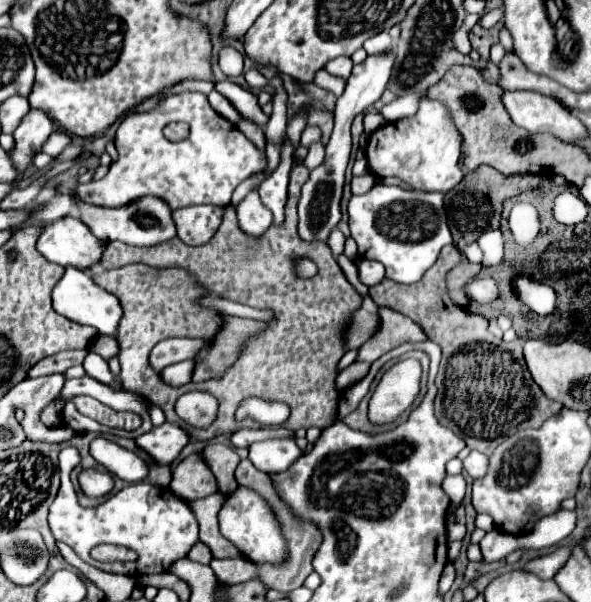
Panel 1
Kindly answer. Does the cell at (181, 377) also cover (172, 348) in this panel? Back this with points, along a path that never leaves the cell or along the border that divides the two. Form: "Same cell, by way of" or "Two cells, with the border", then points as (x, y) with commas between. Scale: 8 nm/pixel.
Two cells, with the border (159, 372), (161, 371), (161, 369), (167, 367), (167, 365), (172, 365), (173, 363), (180, 363), (181, 361), (186, 360), (192, 360)

